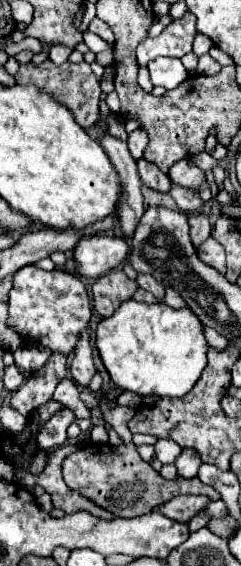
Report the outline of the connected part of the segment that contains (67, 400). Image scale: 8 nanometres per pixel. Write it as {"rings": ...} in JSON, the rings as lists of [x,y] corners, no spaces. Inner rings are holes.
{"rings":[[[63,378],[63,380],[57,384],[57,388],[55,388],[55,392],[53,392],[53,400],[59,402],[59,404],[63,404],[63,406],[73,408],[75,414],[77,414],[77,418],[89,418],[89,410],[87,410],[87,406],[81,402],[81,398],[79,398],[79,388],[77,388],[77,384],[75,384],[71,378]]]}

